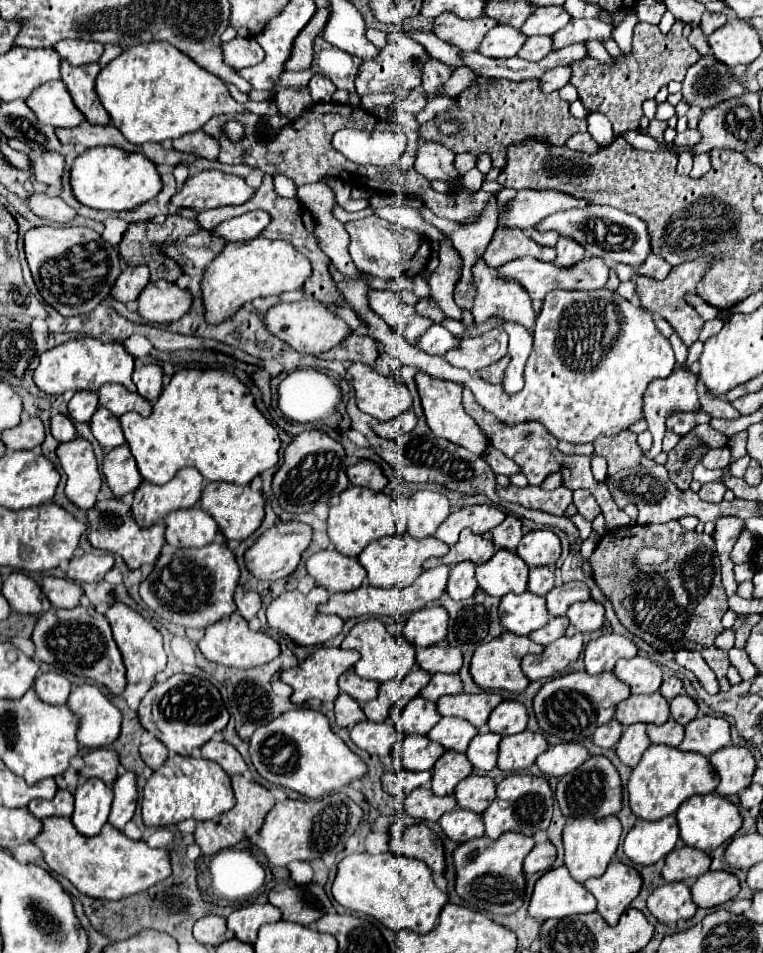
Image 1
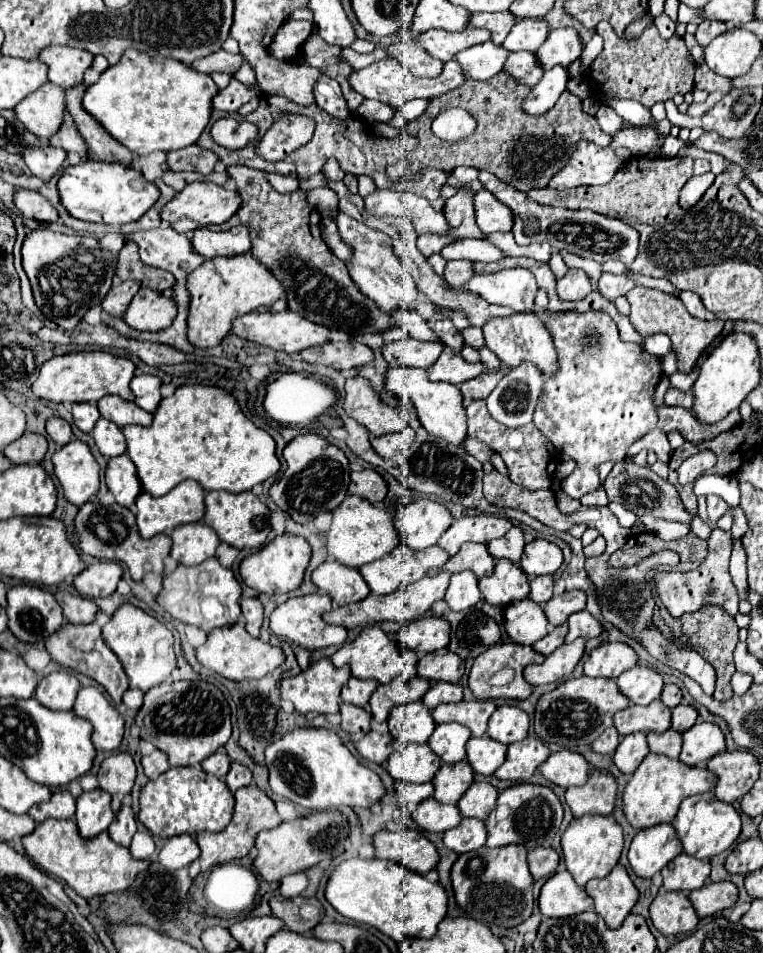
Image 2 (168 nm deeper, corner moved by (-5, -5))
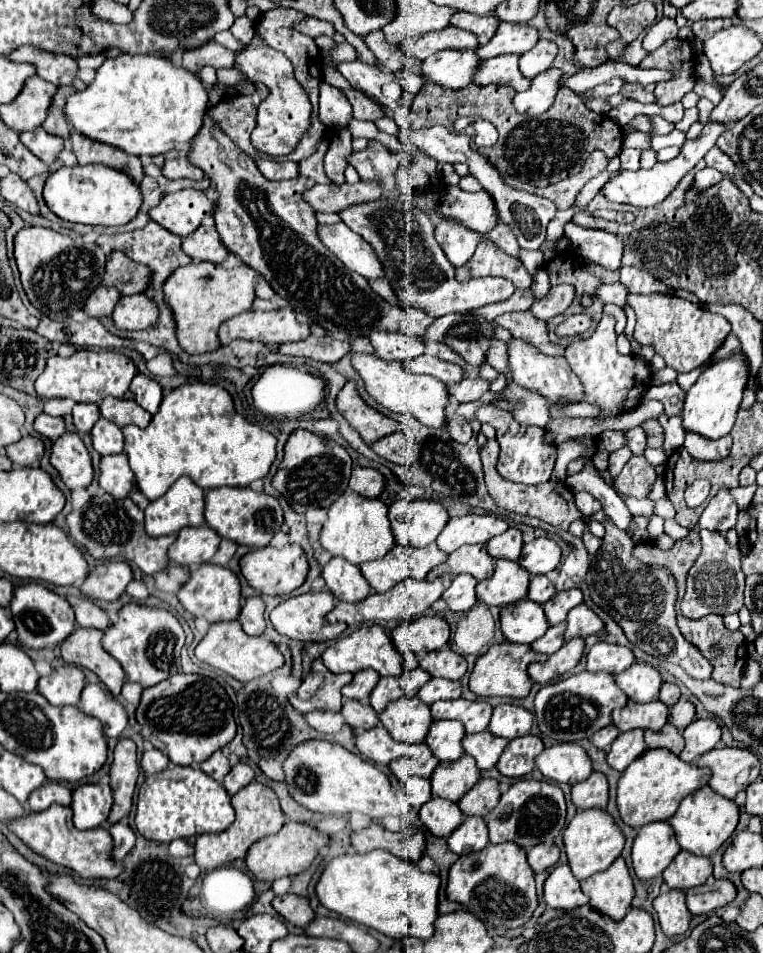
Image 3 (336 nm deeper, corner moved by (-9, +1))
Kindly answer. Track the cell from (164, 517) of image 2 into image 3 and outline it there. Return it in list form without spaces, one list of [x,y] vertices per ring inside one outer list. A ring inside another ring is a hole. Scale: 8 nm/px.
[[[181,477],[169,493],[147,505],[145,531],[149,537],[161,537],[177,533],[181,527],[199,527],[205,523],[203,507],[203,489],[197,489],[189,477]]]

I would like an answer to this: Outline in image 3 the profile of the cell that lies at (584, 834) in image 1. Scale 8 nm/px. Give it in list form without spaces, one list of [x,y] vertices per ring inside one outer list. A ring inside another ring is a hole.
[[[585,809],[579,811],[569,825],[563,831],[563,843],[565,843],[565,853],[569,859],[569,867],[573,871],[573,875],[583,881],[587,877],[591,877],[593,873],[605,871],[623,851],[625,845],[625,837],[619,831],[619,827],[615,825],[613,817],[609,817],[607,811],[601,809]]]

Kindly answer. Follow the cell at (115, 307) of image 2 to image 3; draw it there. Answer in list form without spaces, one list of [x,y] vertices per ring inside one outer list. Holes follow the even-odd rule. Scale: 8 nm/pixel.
[[[105,285],[97,287],[85,301],[83,311],[89,317],[109,317],[109,313],[113,313],[113,305],[117,305],[119,297],[117,297],[117,289],[109,289]]]

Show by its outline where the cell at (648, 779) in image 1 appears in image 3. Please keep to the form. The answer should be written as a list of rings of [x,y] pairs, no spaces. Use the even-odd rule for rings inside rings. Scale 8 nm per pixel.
[[[647,749],[621,775],[617,787],[617,807],[623,823],[639,829],[653,821],[667,821],[679,807],[681,799],[709,783],[709,769],[681,761],[667,749]]]

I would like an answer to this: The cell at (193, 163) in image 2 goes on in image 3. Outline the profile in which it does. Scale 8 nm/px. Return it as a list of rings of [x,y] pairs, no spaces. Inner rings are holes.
[[[169,151],[169,153],[165,153],[165,165],[163,165],[161,171],[167,179],[201,181],[205,177],[205,173],[201,173],[201,169],[189,165],[187,151]]]

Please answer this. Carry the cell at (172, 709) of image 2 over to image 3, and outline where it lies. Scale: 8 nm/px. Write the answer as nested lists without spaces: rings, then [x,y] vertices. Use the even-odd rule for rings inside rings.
[[[177,673],[169,679],[165,679],[161,685],[155,685],[153,689],[143,691],[141,703],[137,707],[137,723],[141,725],[143,739],[151,741],[151,745],[157,747],[159,751],[165,751],[167,757],[175,765],[203,763],[217,749],[223,749],[225,745],[229,745],[237,731],[235,721],[233,721],[233,705],[231,705],[231,699],[227,697],[225,689],[213,679],[207,679],[201,675],[185,675],[185,673]]]

